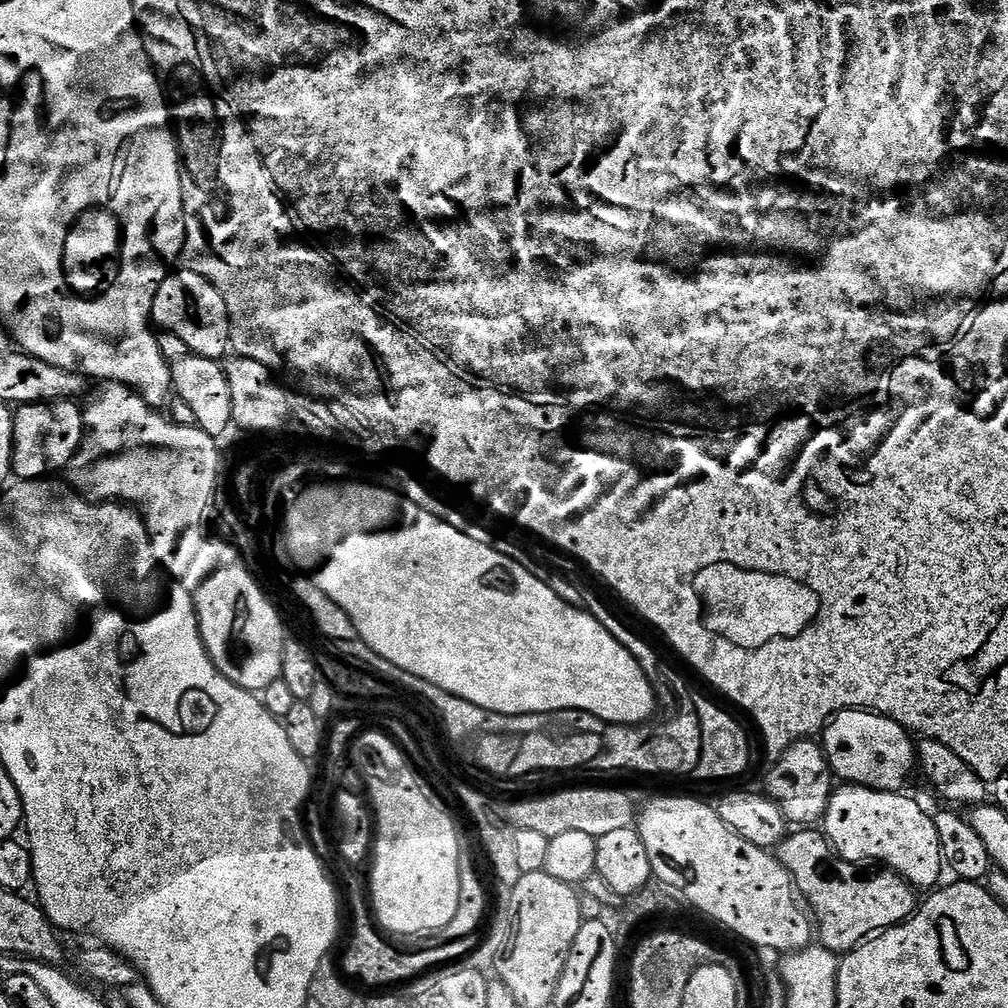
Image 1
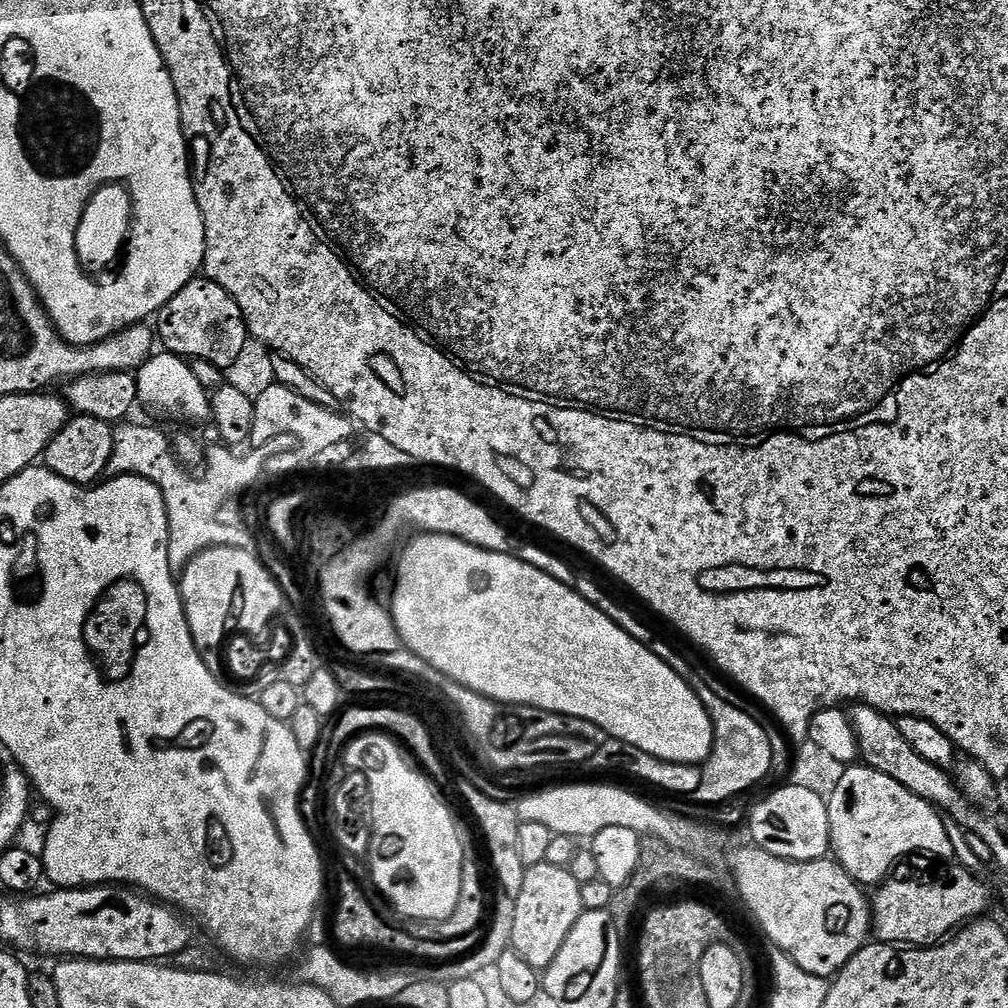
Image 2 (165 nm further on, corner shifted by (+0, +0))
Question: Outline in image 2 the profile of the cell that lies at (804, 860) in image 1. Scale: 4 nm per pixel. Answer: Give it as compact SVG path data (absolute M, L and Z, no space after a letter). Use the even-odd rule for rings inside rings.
M953 867L952 876L941 880L889 879L879 885L880 892L871 901L872 932L881 944L889 946L935 946L953 933L979 920L992 904L992 892L979 875Z

